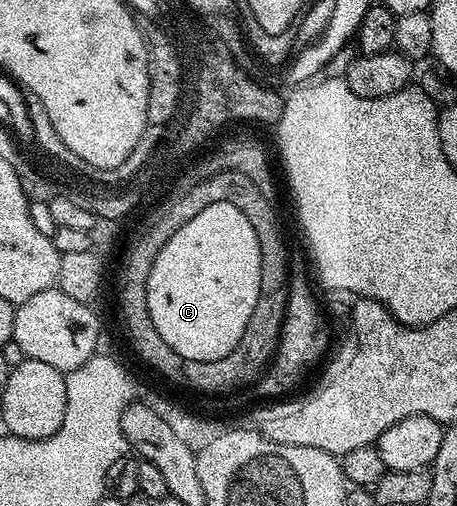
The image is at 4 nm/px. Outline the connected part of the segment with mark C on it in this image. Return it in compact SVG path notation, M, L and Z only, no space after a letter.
M225 198L215 199L196 218L184 222L168 242L156 254L147 282L148 314L156 334L172 346L182 361L196 359L212 362L223 358L241 341L248 318L260 298L260 242L256 242L256 230L244 214Z

